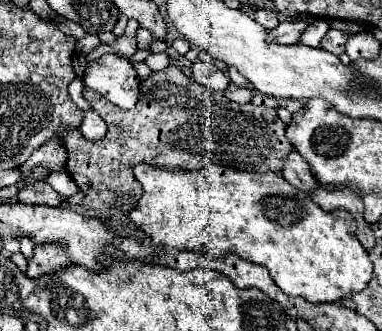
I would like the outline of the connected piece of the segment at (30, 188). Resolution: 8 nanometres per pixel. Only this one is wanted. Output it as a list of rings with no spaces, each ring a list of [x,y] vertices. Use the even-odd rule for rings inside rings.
[[[38,179],[30,185],[26,185],[18,193],[18,201],[26,205],[48,205],[48,207],[60,207],[64,197],[52,189],[52,185],[46,179]]]

